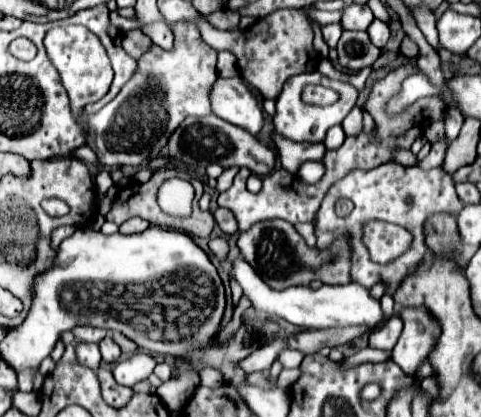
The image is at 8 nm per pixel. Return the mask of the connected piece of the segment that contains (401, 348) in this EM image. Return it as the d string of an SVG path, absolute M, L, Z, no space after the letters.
M403 308L401 318L405 326L399 342L391 352L391 360L395 360L397 366L405 370L405 374L415 378L417 366L435 346L435 336L439 334L439 328L435 318L423 308Z

